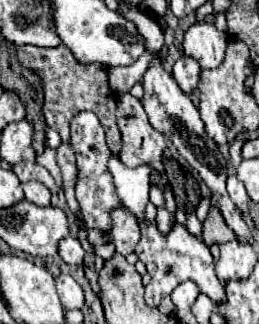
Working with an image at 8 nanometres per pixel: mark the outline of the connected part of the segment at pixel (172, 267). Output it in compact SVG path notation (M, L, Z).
M147 218L139 220L141 226L141 238L137 244L137 256L147 266L147 272L151 276L151 284L145 286L145 302L149 306L159 306L163 296L169 296L169 290L177 286L177 282L193 280L203 294L207 294L213 302L221 302L225 298L223 284L215 276L215 264L213 256L209 252L209 246L203 244L201 238L193 236L185 226L173 224L167 234L161 234L157 224L151 224Z

